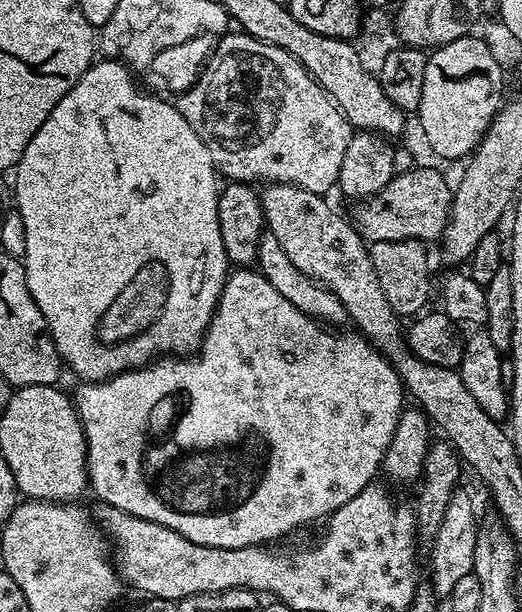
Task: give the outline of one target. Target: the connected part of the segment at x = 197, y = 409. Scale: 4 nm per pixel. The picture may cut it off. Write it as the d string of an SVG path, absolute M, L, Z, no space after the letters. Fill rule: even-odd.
M234 270L225 281L225 288L217 303L217 312L213 315L205 339L192 357L158 357L143 367L124 371L102 383L80 384L81 388L75 394L75 406L87 441L88 486L91 491L98 495L101 503L123 509L123 513L155 521L167 529L175 529L175 533L187 537L187 541L195 541L195 545L219 549L269 545L272 539L281 539L291 534L296 527L305 527L316 519L324 520L332 515L347 505L351 497L358 495L376 480L373 478L377 471L379 475L382 470L391 437L395 437L395 425L399 425L399 417L407 400L407 392L399 373L384 355L364 335L348 335L341 330L345 329L330 329L307 313L295 309L295 305L291 305L287 297L281 296L271 281L261 276L260 270Z

